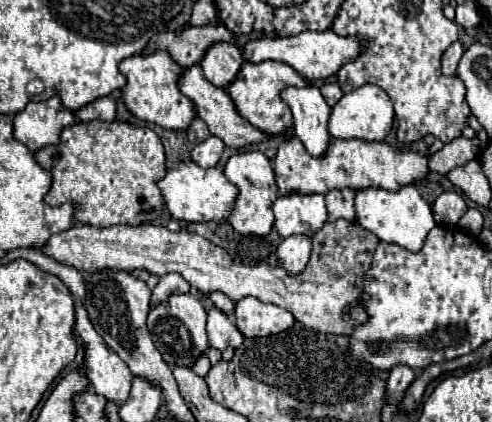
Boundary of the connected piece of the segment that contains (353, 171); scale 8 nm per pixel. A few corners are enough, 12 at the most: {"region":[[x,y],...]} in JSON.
{"region":[[291,135],[273,159],[279,193],[399,189],[427,155],[331,139],[311,157]]}

